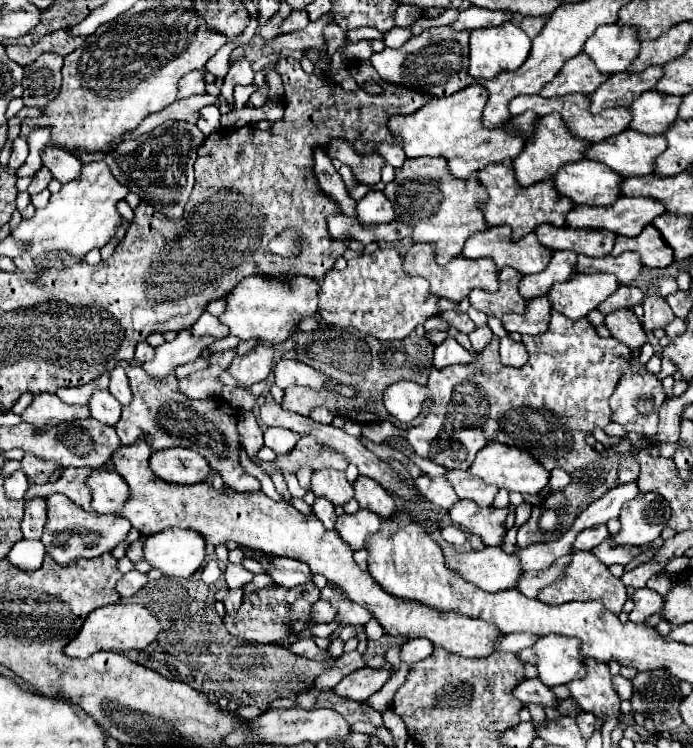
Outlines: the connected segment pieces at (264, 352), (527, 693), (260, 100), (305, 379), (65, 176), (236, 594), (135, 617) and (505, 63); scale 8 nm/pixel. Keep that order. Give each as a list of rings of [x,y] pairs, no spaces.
[[[258,344],[246,356],[236,356],[228,368],[234,380],[240,386],[252,386],[256,382],[264,382],[272,372],[272,352],[274,348],[268,344]]]
[[[524,680],[514,688],[514,696],[522,704],[542,704],[542,706],[556,706],[558,700],[554,698],[552,690],[544,686],[540,680]]]
[[[266,82],[263,87],[258,89],[250,96],[249,101],[252,103],[254,107],[262,107],[267,102],[268,99],[269,88]]]
[[[280,360],[274,366],[274,382],[282,390],[286,390],[288,386],[308,386],[308,388],[320,390],[322,386],[330,388],[330,384],[334,384],[322,372],[302,364],[298,360]]]
[[[46,146],[44,148],[42,162],[52,172],[52,176],[56,180],[60,180],[62,184],[78,178],[80,172],[82,172],[82,166],[84,166],[84,162],[76,154],[64,152],[64,150],[54,148],[54,146]]]
[[[238,588],[238,590],[228,590],[228,596],[226,596],[226,600],[224,600],[226,614],[238,612],[240,604],[242,604],[242,588]]]
[[[116,602],[110,606],[102,606],[94,610],[84,626],[80,628],[78,636],[66,646],[66,654],[72,658],[88,658],[98,650],[144,650],[150,642],[156,640],[156,636],[162,632],[162,622],[144,606],[138,602]]]
[[[506,22],[500,26],[492,26],[492,28],[472,30],[470,32],[470,68],[468,68],[468,72],[472,78],[490,80],[504,70],[516,70],[528,58],[530,46],[532,46],[532,40],[514,22]]]

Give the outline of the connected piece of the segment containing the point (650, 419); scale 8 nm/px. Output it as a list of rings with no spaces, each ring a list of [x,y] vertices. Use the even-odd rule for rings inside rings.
[[[626,372],[622,380],[618,382],[612,398],[610,398],[610,408],[612,408],[612,420],[620,422],[626,426],[628,432],[640,432],[644,436],[654,436],[658,430],[658,412],[662,408],[662,402],[666,400],[666,394],[662,390],[662,382],[656,380],[654,374],[638,374],[638,372]],[[616,412],[618,418],[616,418]]]

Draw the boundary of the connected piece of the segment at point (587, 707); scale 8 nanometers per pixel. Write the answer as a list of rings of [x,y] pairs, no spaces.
[[[586,658],[586,676],[570,682],[568,690],[576,704],[584,712],[592,712],[598,718],[620,716],[620,698],[612,688],[612,674],[606,664]]]

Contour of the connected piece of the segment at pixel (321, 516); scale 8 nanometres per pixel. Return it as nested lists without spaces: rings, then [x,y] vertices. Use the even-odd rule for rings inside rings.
[[[316,498],[314,502],[314,514],[316,518],[324,524],[326,530],[334,530],[334,524],[336,524],[336,512],[334,512],[334,504],[326,498]]]

